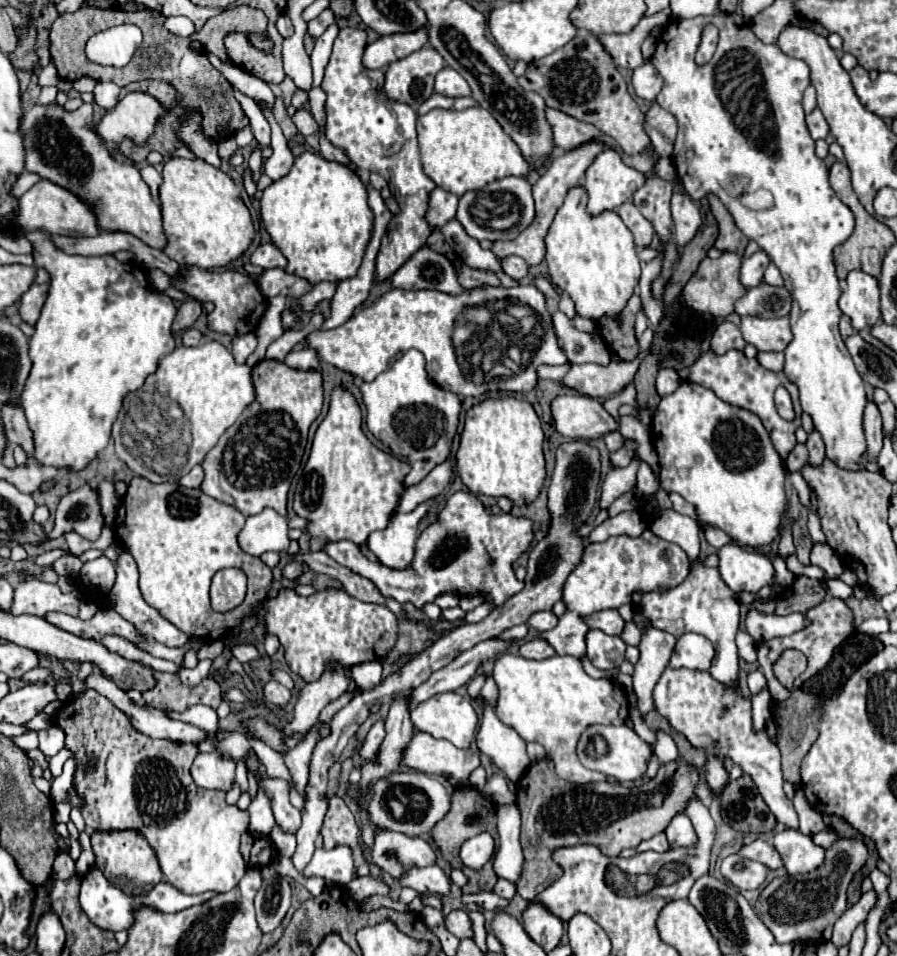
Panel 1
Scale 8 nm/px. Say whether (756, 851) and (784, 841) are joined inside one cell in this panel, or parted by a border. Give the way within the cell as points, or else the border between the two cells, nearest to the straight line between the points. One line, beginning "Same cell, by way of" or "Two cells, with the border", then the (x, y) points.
Two cells, with the border (770, 838), (771, 845), (775, 846), (775, 849), (780, 853), (780, 856), (783, 858), (783, 867)

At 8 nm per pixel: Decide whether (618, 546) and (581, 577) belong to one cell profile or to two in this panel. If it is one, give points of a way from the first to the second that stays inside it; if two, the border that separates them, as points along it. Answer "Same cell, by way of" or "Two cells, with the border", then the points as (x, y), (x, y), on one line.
Same cell, by way of (601, 564), (586, 567)

